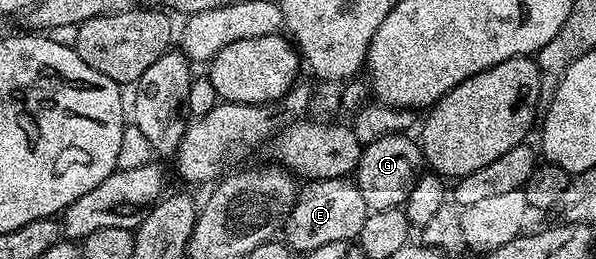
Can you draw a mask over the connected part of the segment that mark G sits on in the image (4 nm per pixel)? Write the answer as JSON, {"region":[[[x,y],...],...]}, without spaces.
{"region":[[[407,133],[386,135],[364,146],[353,181],[361,189],[361,197],[365,197],[365,205],[371,211],[403,207],[409,193],[413,193],[413,185],[419,180],[425,160],[420,144],[416,140],[414,143],[411,137]]]}

